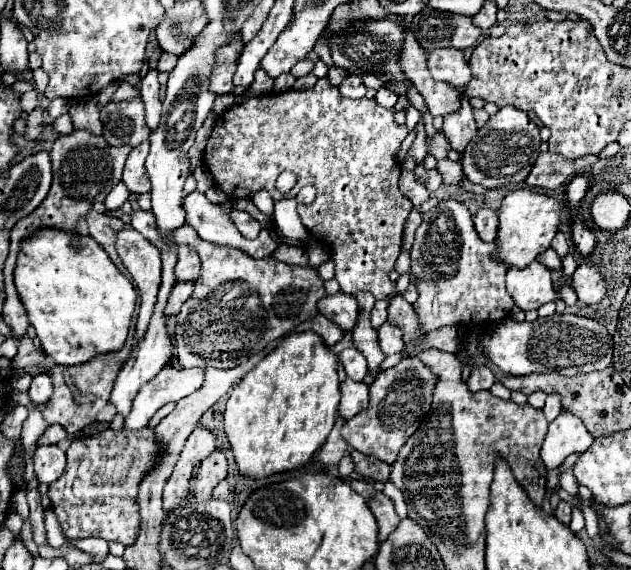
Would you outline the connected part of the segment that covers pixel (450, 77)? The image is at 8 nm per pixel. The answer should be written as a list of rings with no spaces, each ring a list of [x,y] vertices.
[[[453,47],[429,53],[429,71],[437,81],[445,81],[457,89],[463,89],[471,79],[469,63],[465,61],[463,51]]]

